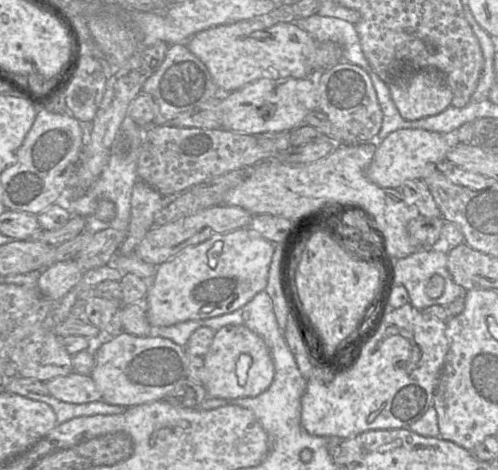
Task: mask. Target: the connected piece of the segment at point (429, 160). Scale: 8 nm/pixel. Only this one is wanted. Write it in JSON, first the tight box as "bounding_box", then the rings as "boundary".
{"bounding_box":[365,129,452,188],"boundary":[[[398,129],[377,146],[365,176],[381,188],[400,188],[408,180],[424,179],[438,162],[446,159],[452,143],[452,136],[424,129]]]}

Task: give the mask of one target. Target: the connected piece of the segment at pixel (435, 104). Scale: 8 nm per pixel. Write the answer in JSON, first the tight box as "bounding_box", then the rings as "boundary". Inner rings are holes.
{"bounding_box":[389,68,452,121],"boundary":[[[432,68],[392,80],[389,90],[402,118],[410,121],[437,115],[452,101],[452,92],[444,75]]]}

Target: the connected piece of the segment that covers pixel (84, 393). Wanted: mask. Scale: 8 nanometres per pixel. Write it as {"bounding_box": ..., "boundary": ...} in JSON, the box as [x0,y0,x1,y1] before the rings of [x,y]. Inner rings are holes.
{"bounding_box":[46,371,101,404],"boundary":[[[72,371],[66,376],[58,376],[46,382],[48,394],[54,398],[73,404],[101,401],[101,393],[90,375]]]}

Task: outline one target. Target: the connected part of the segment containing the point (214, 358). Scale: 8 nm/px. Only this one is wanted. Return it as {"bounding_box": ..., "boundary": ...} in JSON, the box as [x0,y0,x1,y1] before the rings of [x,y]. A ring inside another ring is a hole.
{"bounding_box":[203,325,275,398],"boundary":[[[226,325],[215,331],[213,342],[203,359],[209,372],[205,388],[208,396],[213,398],[256,397],[271,385],[275,376],[274,363],[266,343],[243,325]],[[239,367],[244,367],[245,383],[242,386],[237,381]]]}

